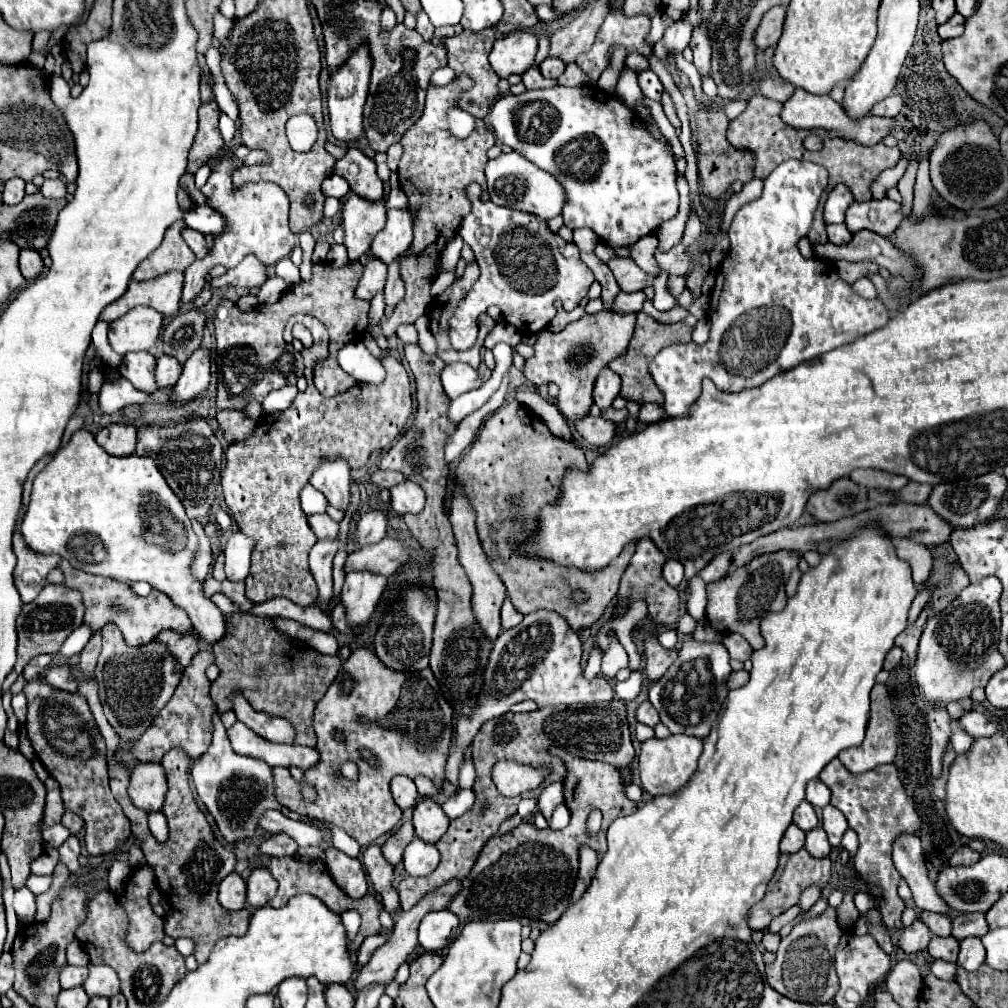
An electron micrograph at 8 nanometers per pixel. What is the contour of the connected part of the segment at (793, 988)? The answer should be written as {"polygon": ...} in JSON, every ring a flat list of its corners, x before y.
{"polygon":[[828,908,822,916,796,924,794,930,780,940,780,948,776,952,776,960,766,966,766,980,768,984,796,1002,806,1004,828,1004,832,1002,838,990,838,978,834,972,834,950,842,930,836,920,834,908]]}

